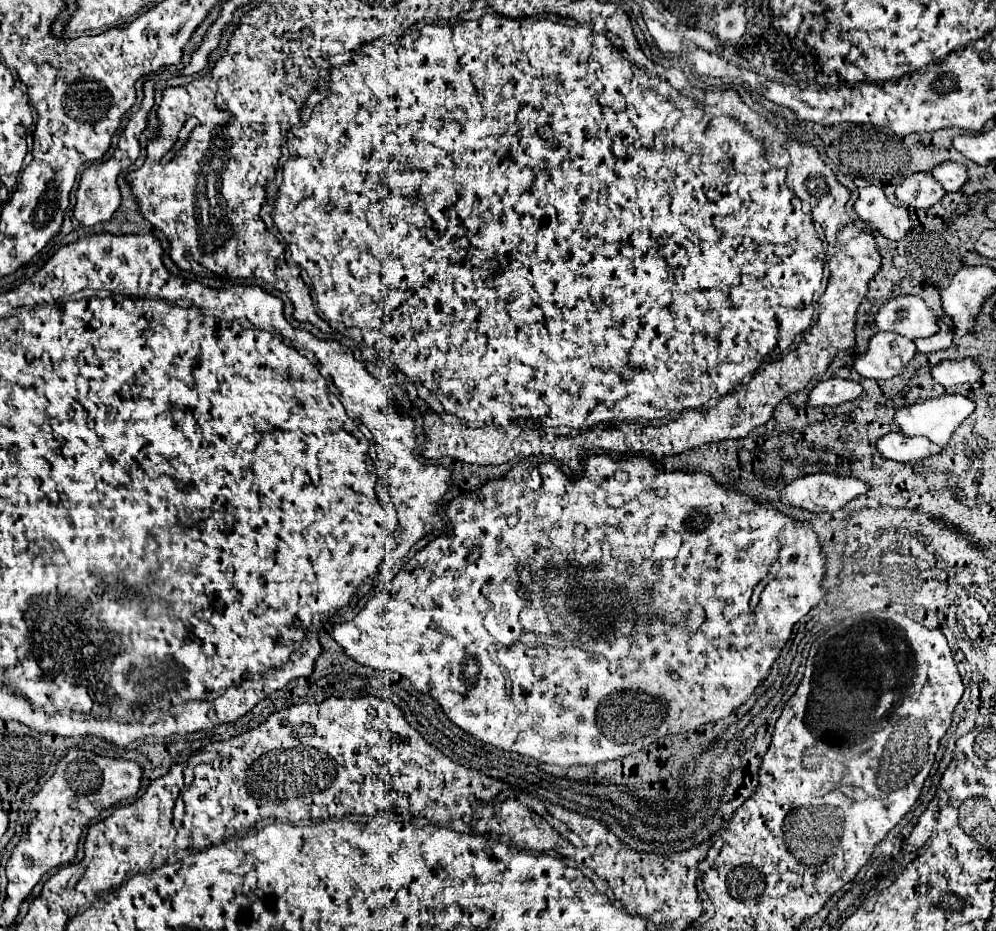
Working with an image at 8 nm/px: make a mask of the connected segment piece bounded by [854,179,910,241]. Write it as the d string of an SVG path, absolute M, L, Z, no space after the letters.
M854 179L854 185L858 189L854 211L862 221L894 241L902 239L910 231L908 211L892 205L880 187L874 187L862 179Z

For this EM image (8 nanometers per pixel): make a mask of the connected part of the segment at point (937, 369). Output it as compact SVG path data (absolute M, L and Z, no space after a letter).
M944 359L932 367L932 377L942 387L974 383L980 379L980 367L972 359Z

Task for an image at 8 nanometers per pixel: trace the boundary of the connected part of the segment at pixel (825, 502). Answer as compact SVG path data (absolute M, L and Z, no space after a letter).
M814 473L786 483L780 489L780 501L788 507L802 507L814 513L832 513L866 491L868 487L854 477Z

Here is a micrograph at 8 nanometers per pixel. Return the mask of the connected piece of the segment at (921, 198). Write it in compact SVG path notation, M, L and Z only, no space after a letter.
M912 173L896 187L896 199L914 205L914 207L930 207L940 201L946 191L930 173Z

